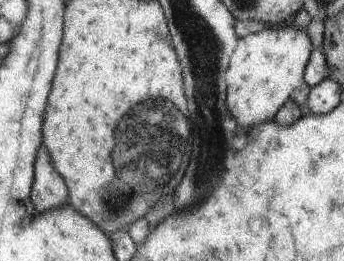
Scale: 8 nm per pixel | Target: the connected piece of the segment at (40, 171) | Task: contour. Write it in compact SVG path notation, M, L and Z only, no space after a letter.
M46 149L38 151L36 167L34 167L34 183L31 189L31 200L37 213L50 211L54 207L62 207L69 201L68 187L62 175L52 167Z

